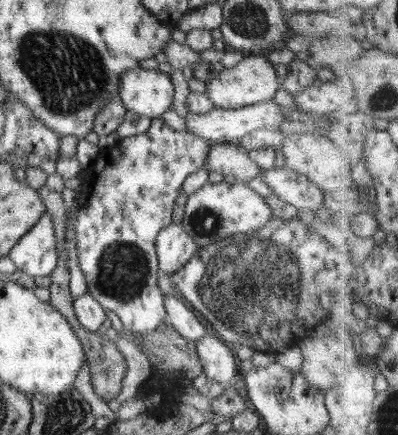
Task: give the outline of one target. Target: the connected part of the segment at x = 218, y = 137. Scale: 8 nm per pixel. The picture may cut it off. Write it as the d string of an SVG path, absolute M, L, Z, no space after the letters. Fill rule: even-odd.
M270 100L239 109L222 109L215 106L212 110L204 112L203 114L193 114L189 111L189 114L187 114L185 118L186 131L190 134L194 134L194 136L198 136L198 138L202 138L202 140L206 141L210 146L229 142L236 143L240 138L250 134L251 130L255 129L249 128L248 122L254 124L254 120L258 120L258 124L260 124L260 118L262 118L262 124L264 124L264 122L270 122L272 128L275 129L276 124L282 122L283 116L281 106L278 105L278 108L276 108L276 106L277 104L274 100Z

